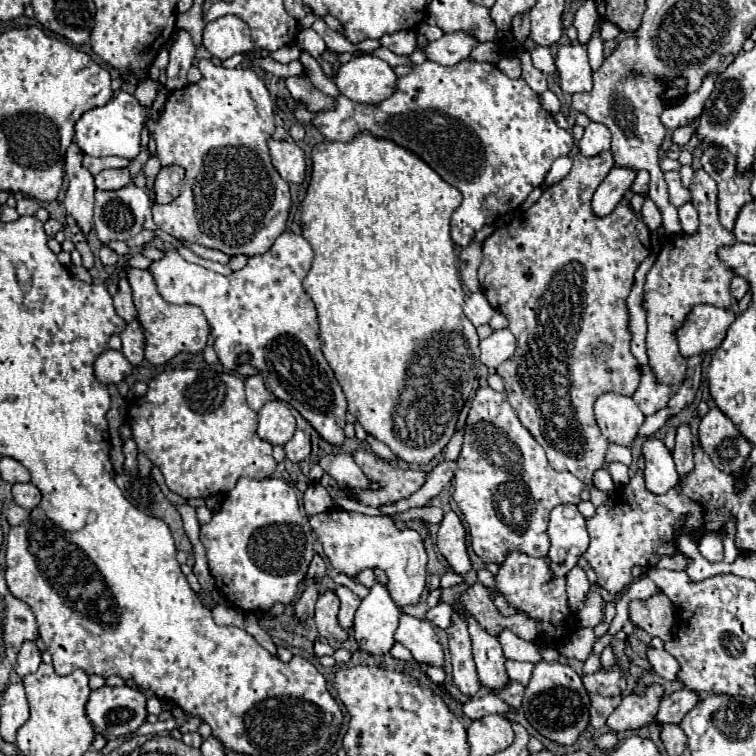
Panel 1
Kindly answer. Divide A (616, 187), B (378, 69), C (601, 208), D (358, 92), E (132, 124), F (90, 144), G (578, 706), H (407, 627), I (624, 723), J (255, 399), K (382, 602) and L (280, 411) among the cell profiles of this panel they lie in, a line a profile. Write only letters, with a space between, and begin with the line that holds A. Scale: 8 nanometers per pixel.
A C
B D
E F
G
H
I
J
K
L

